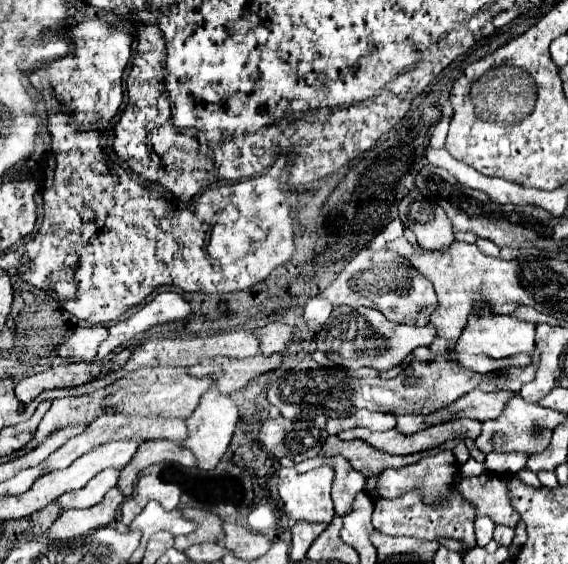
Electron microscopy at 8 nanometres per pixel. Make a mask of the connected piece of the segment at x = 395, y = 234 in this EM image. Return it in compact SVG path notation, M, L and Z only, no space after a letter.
M399 218L392 220L383 230L382 234L387 240L394 240L403 236L404 225Z

